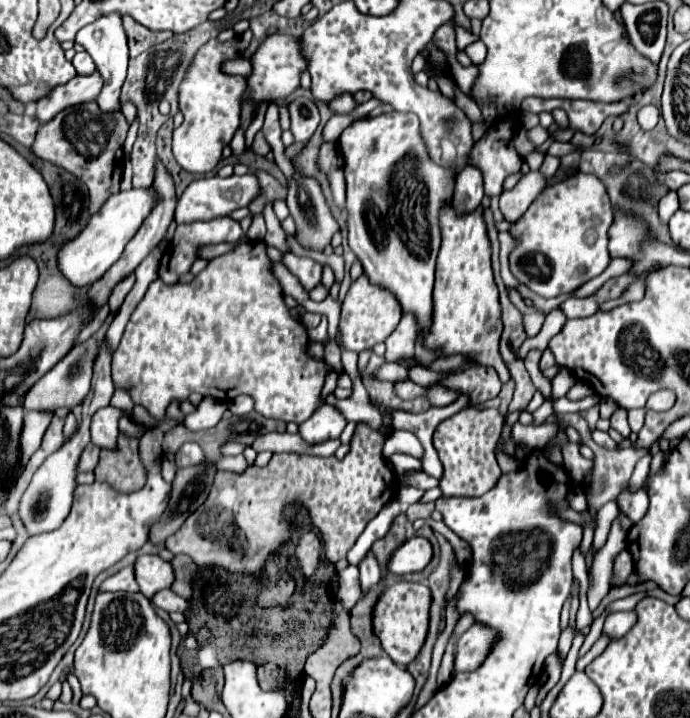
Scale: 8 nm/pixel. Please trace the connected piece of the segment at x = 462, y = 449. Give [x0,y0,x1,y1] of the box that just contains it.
[434,407,504,497]

